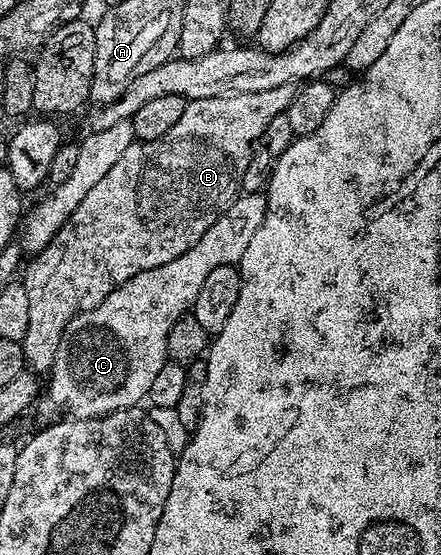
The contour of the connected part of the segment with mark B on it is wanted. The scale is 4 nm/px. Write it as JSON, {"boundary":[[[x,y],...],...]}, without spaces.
{"boundary":[[[291,84],[266,88],[264,92],[227,94],[188,102],[182,116],[178,116],[178,124],[171,126],[162,137],[149,142],[133,141],[132,146],[122,152],[118,164],[82,196],[82,204],[74,208],[52,242],[46,244],[44,250],[35,251],[33,258],[36,259],[23,267],[22,284],[30,300],[30,320],[26,323],[22,345],[24,361],[33,371],[51,371],[56,341],[74,316],[98,308],[114,288],[126,284],[126,280],[138,276],[138,272],[170,264],[170,260],[198,244],[206,228],[210,228],[241,193],[240,181],[252,162],[252,146],[254,150],[270,120],[287,111],[296,92],[297,87]]]}

